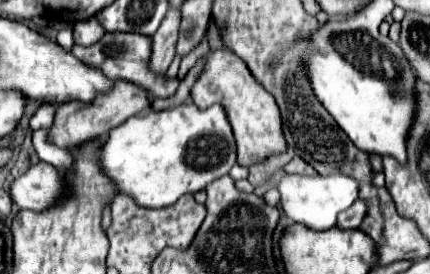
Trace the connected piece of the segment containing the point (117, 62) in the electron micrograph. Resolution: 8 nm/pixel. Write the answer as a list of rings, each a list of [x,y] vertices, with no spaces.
[[[106,33],[98,43],[90,45],[90,47],[82,47],[82,45],[74,45],[72,47],[74,57],[86,61],[86,65],[96,65],[98,69],[102,69],[108,77],[114,79],[122,79],[122,81],[130,81],[142,89],[146,89],[152,97],[172,97],[176,93],[178,81],[166,81],[164,77],[154,77],[148,69],[148,61],[150,61],[150,39],[142,37],[138,33]]]

